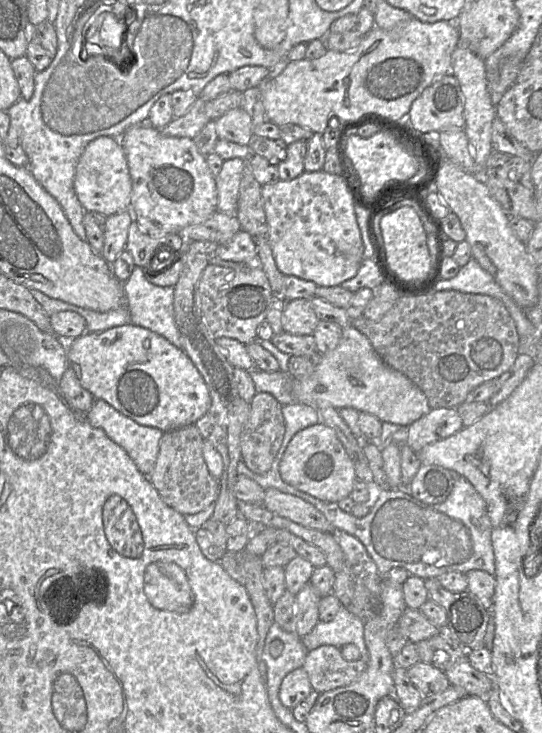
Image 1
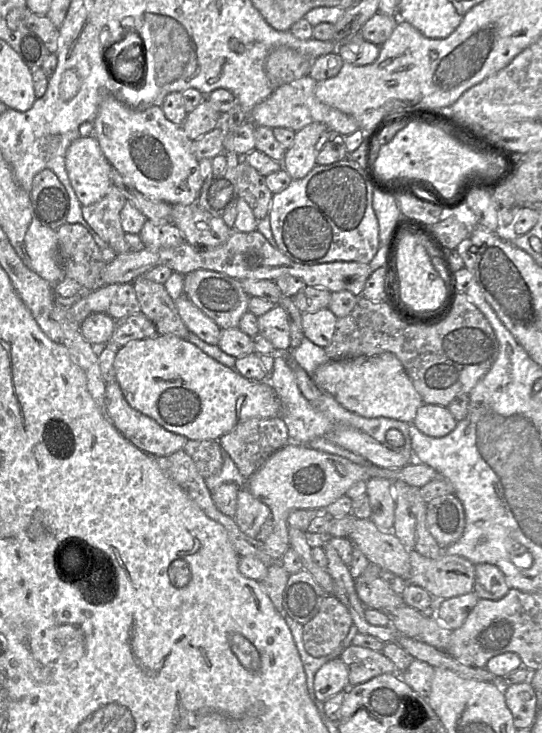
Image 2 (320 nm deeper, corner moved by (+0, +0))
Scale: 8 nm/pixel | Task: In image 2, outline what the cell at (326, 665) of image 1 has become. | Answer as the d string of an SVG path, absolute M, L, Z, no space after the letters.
M351 644L338 658L348 667L349 687L362 684L381 674L398 674L394 663L381 651Z

